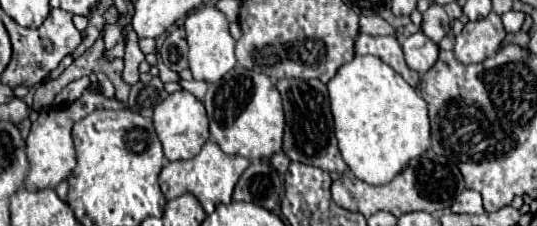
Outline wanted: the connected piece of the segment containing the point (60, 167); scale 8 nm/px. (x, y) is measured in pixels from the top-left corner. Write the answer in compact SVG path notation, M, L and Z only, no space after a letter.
M85 90L83 98L69 104L69 106L53 106L49 110L43 110L39 118L31 124L31 132L27 136L27 158L29 158L29 174L25 178L25 188L27 190L43 190L43 188L55 188L61 180L65 180L71 170L75 168L75 148L71 140L71 126L75 122L73 116L87 116L89 110L99 110L99 108L125 108L123 102L115 98L105 98L101 92L91 92Z

